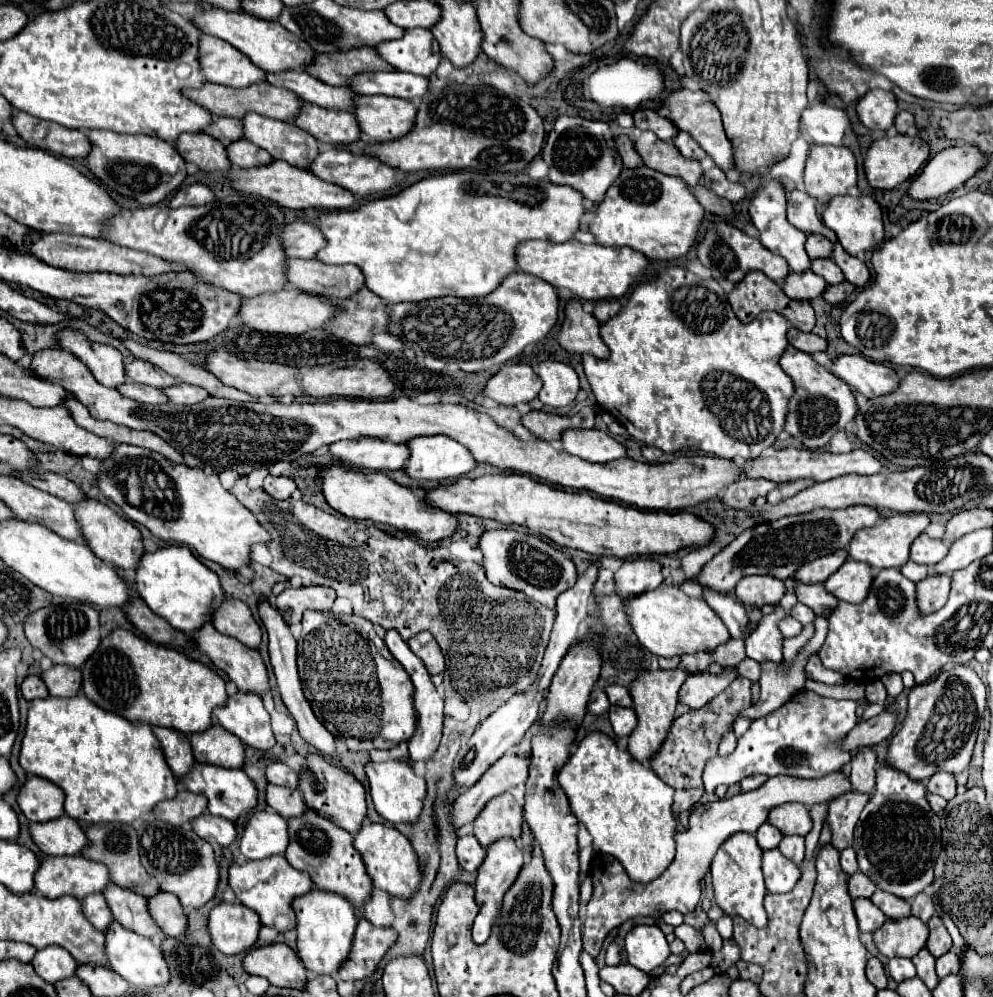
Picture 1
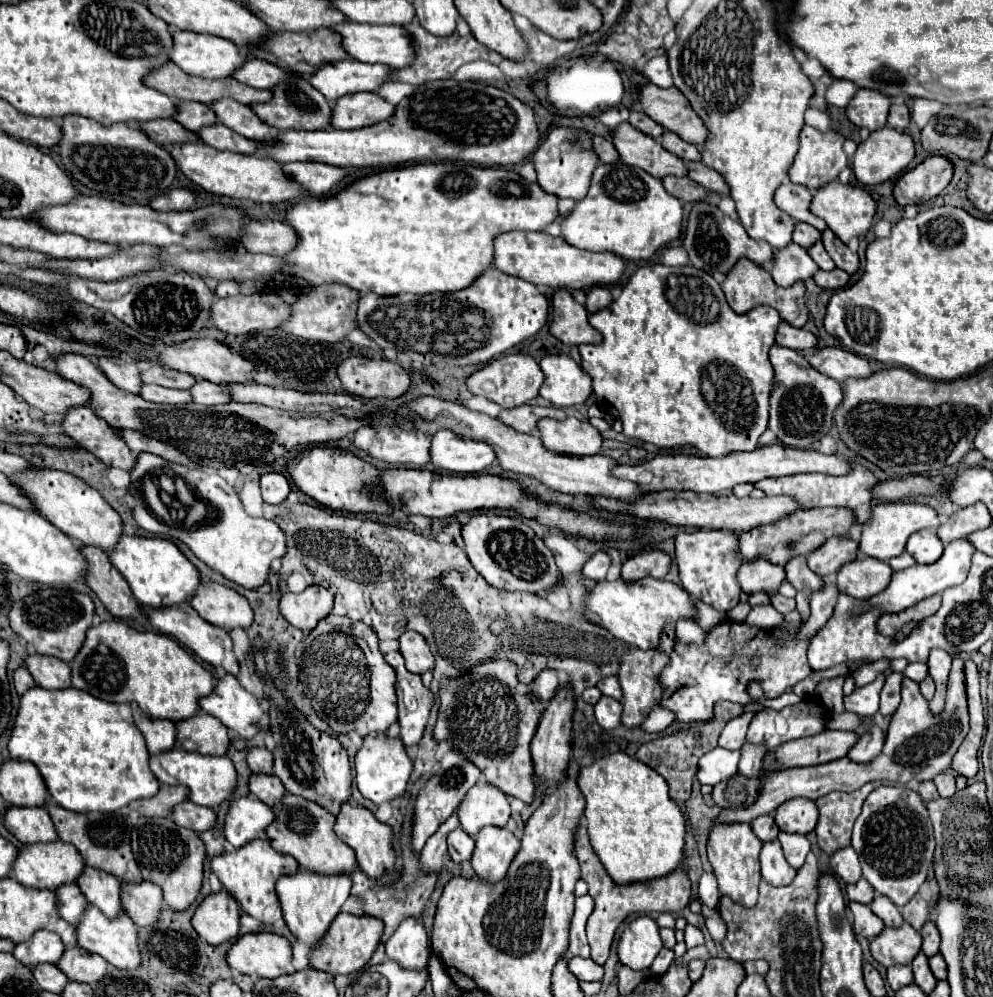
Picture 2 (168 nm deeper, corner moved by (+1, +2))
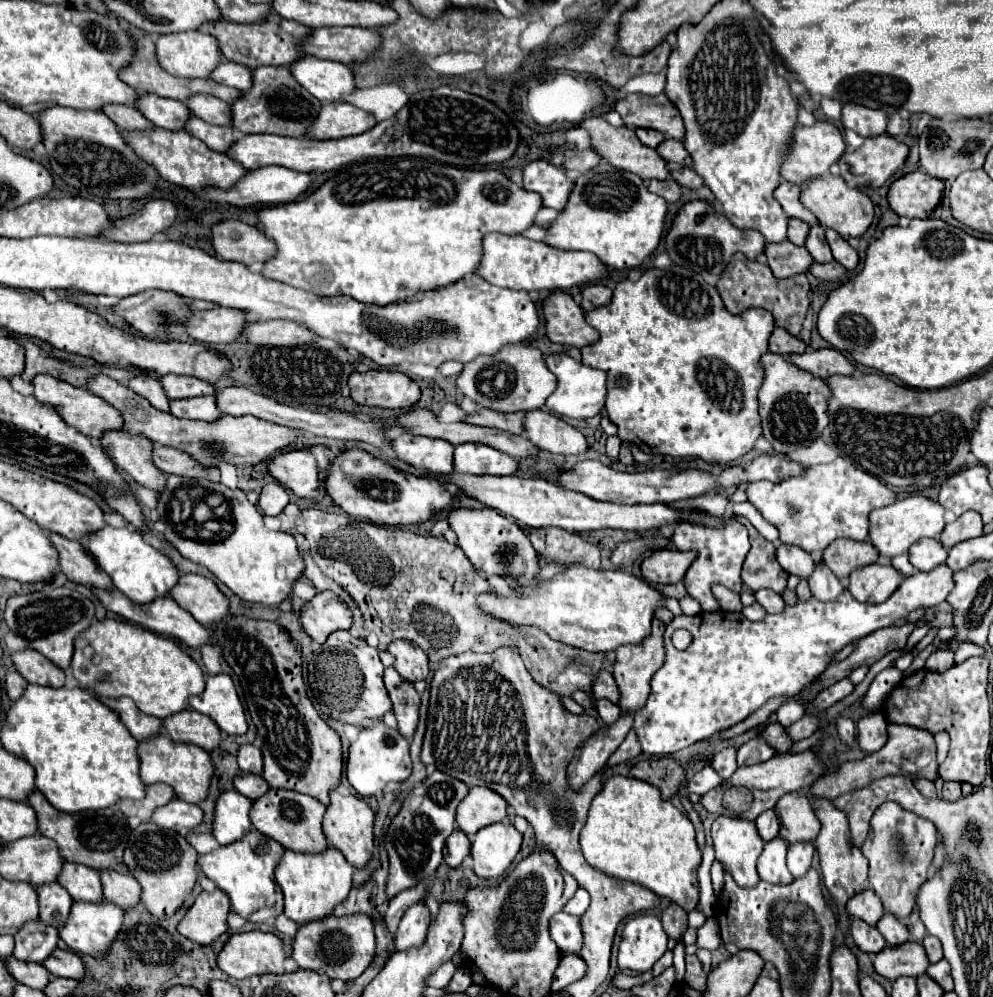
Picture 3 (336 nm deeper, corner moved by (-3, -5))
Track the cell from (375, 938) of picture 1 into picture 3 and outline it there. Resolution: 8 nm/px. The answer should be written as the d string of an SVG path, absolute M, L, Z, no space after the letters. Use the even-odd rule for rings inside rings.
M344 915L344 917L326 917L324 921L314 921L312 925L300 925L294 939L292 957L300 969L310 969L316 973L326 973L330 979L352 981L364 973L364 969L374 959L374 923L368 915Z

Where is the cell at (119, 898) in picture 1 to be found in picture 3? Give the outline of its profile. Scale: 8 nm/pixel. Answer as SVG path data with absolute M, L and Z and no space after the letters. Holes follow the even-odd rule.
M66 863L60 881L62 887L72 895L74 901L88 901L88 903L102 903L102 881L100 881L100 871L88 869L86 865L76 865L76 863Z

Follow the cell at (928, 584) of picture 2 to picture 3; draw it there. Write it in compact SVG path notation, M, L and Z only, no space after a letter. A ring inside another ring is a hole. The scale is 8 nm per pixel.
M938 565L934 571L928 573L916 571L914 575L904 577L896 593L880 605L860 603L848 591L844 591L844 595L840 595L832 605L824 605L822 601L810 597L808 601L798 601L794 607L786 605L784 613L768 615L764 617L764 621L756 621L756 623L748 621L742 613L728 613L728 611L700 613L694 617L688 615L674 617L672 623L666 625L666 633L664 633L666 661L652 677L652 693L646 701L646 707L634 715L634 731L640 737L642 751L646 755L676 753L700 739L708 739L744 721L756 709L760 709L768 699L796 695L798 691L802 691L806 683L822 675L822 671L828 667L828 653L834 653L836 649L848 645L848 641L858 641L876 629L890 627L898 619L908 617L912 611L920 607L926 609L940 605L942 601L946 601L954 585L956 585L954 571L948 569L948 565ZM676 629L686 629L692 635L692 643L684 651L678 651L672 645L672 633Z

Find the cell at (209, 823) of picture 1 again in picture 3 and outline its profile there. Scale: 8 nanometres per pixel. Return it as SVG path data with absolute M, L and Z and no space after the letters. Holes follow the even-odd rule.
M174 799L168 805L156 809L156 813L152 815L152 821L156 825L162 825L164 829L192 831L204 821L204 811L198 805L188 805L180 799Z

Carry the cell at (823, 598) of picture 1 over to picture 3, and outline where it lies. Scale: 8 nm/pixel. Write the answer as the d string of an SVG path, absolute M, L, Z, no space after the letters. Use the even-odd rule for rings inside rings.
M780 545L776 551L776 557L786 573L798 575L802 579L810 579L812 571L814 571L814 561L812 561L810 553L806 553L804 549L800 549L796 545Z

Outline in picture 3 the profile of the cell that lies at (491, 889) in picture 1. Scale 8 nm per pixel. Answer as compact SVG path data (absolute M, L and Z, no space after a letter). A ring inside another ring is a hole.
M488 825L472 837L474 873L482 879L498 879L506 873L522 845L522 835L514 825Z

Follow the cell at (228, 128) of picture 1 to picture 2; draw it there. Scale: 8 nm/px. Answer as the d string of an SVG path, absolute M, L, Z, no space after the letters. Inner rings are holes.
M180 100L176 104L176 118L172 118L172 120L180 122L190 132L196 132L196 130L200 130L204 126L216 124L216 114L206 104Z

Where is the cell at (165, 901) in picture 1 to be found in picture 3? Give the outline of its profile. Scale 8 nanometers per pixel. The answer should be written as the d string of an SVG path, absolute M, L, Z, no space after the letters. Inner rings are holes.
M102 873L102 881L104 881L104 897L108 903L114 903L124 911L136 909L140 905L142 887L132 875Z

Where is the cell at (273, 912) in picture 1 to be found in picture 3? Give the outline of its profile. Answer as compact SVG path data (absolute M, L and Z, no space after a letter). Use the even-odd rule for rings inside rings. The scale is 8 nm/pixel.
M252 829L244 841L236 841L236 845L220 847L208 855L200 855L200 869L212 879L232 903L232 911L242 915L246 921L264 923L268 919L276 919L282 913L282 893L274 879L274 869L284 855L284 847L278 841L272 841Z

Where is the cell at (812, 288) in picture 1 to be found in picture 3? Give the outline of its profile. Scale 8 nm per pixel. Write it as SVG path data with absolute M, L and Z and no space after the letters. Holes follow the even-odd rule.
M782 241L780 245L766 245L766 257L768 267L772 273L776 273L778 279L788 279L798 273L808 273L812 261L812 255L806 251L806 247L792 245L790 241Z

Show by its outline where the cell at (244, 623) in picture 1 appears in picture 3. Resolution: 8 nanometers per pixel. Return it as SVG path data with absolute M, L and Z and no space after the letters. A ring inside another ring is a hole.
M182 575L170 595L202 625L212 627L230 615L228 597L216 587L214 581L202 575Z

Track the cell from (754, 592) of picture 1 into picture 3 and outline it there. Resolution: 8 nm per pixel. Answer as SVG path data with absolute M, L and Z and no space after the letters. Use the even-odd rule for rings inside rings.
M752 523L746 527L750 531L752 549L742 567L742 583L750 593L756 593L758 589L772 589L782 593L788 581L788 573L784 573L776 561L776 545L766 541Z

